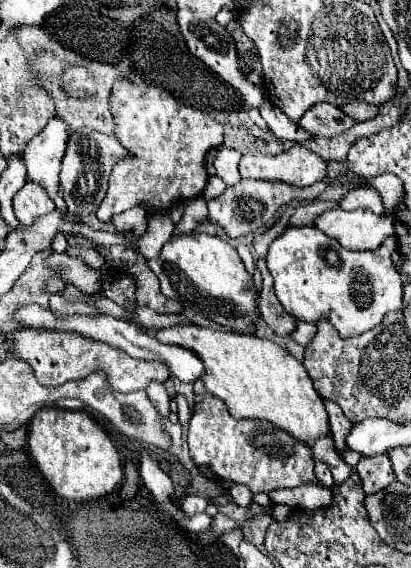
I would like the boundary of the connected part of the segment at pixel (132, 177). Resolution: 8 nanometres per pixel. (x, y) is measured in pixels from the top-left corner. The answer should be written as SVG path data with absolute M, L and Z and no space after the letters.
M133 73L113 87L111 111L117 125L117 139L135 159L121 161L113 167L109 191L97 209L99 221L109 223L115 213L139 203L145 203L149 209L169 209L173 203L185 203L203 193L207 183L205 155L223 143L221 123L205 111L179 103L171 93L145 83Z

